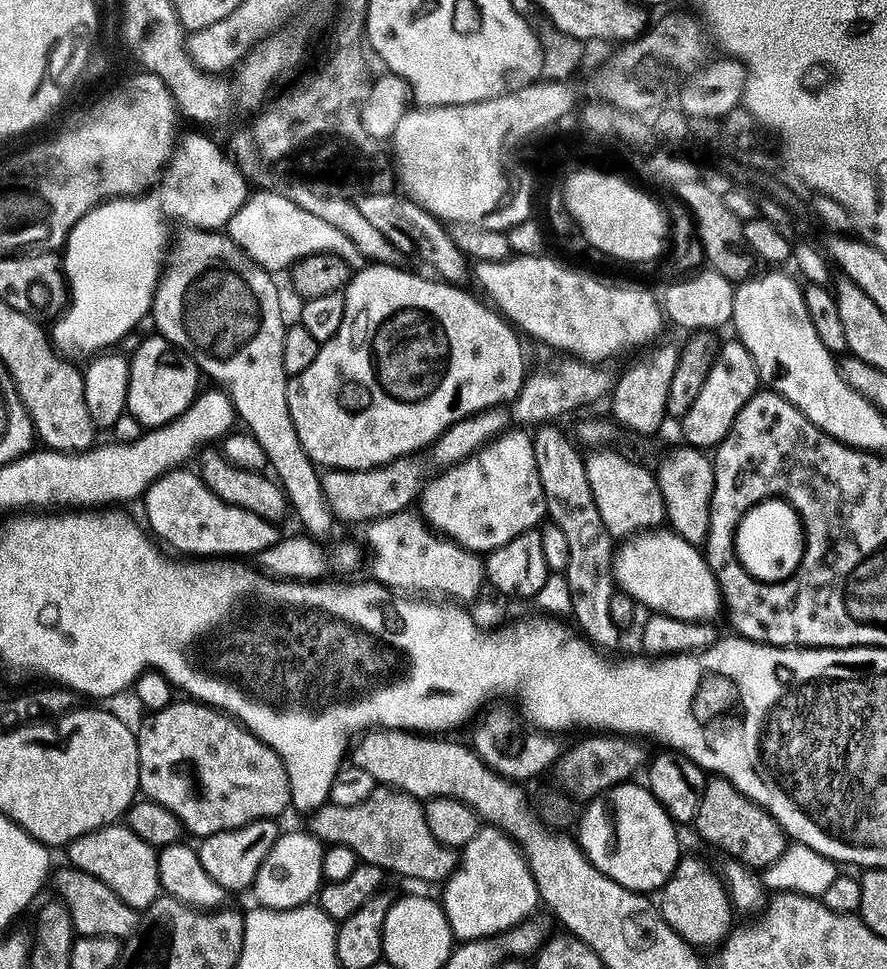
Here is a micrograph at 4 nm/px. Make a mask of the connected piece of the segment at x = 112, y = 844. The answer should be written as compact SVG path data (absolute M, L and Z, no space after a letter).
M113 826L111 828L101 828L99 832L91 832L88 836L78 838L73 844L67 845L66 853L70 859L71 867L80 872L90 874L98 878L98 882L106 882L122 902L126 902L132 908L143 910L159 900L162 895L162 885L160 882L160 858L157 849L151 848L138 834L134 834L127 826Z

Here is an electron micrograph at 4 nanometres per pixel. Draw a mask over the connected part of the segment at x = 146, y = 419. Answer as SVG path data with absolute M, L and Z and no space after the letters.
M152 334L152 337L130 356L127 415L138 418L138 422L142 422L146 430L173 424L178 417L184 416L189 406L196 401L201 391L200 380L202 381L202 373L189 356L178 351L163 336Z

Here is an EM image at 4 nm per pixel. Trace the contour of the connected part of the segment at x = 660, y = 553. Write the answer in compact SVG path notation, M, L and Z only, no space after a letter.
M644 530L639 535L625 539L615 549L614 575L615 587L621 593L624 591L630 599L637 600L642 607L649 608L647 610L649 613L701 622L715 621L717 619L715 616L721 615L720 587L703 551L697 545L686 542L671 530Z

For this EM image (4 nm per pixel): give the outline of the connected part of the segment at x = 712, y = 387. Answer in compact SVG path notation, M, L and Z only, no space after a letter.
M733 342L719 349L712 368L708 372L702 392L698 394L698 400L689 410L682 421L684 436L689 445L701 450L715 449L716 445L723 442L726 434L731 430L733 421L742 410L751 396L761 391L762 373L755 358L746 350L746 346L739 342Z

